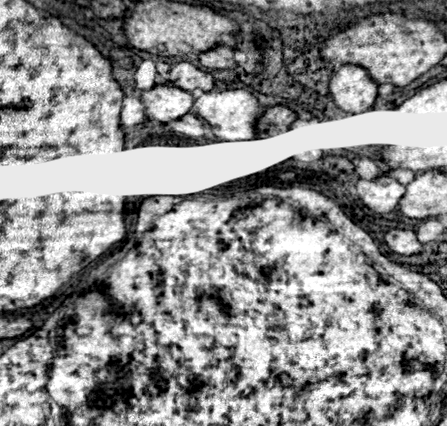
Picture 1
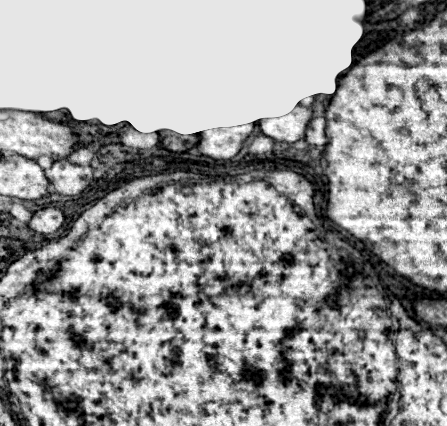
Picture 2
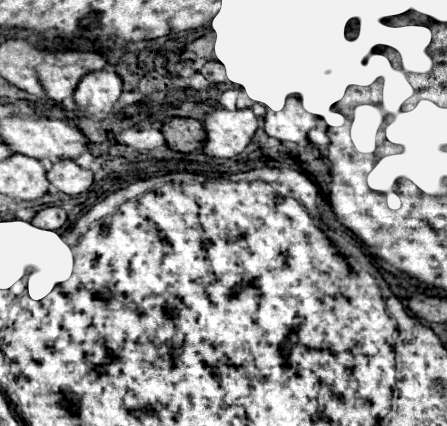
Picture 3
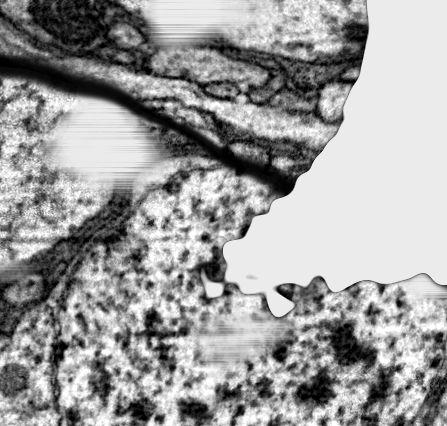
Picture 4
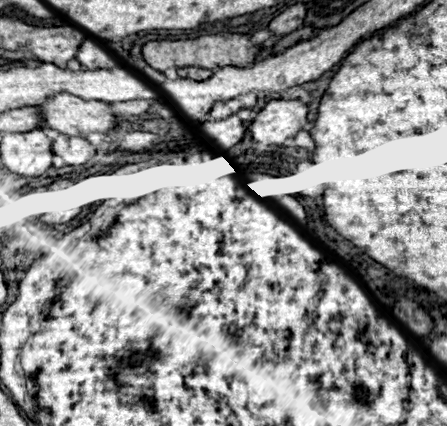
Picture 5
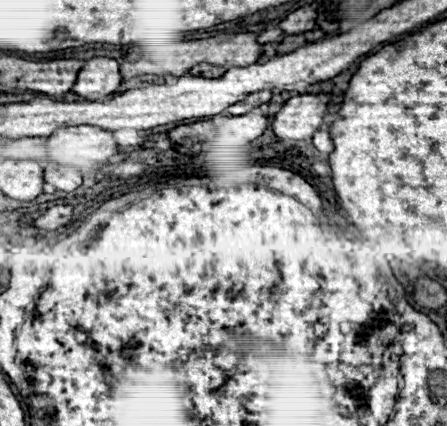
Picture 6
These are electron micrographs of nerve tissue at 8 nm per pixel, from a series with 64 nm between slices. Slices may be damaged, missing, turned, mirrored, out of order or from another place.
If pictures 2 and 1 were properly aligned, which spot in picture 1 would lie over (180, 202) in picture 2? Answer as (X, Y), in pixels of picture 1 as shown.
(266, 218)

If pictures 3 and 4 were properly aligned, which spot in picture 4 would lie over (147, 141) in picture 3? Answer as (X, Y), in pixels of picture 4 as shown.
(289, 164)

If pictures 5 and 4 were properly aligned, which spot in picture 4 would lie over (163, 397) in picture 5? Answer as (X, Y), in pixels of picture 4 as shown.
(306, 379)

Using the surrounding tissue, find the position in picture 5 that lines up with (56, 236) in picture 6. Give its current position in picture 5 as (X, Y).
(68, 228)

